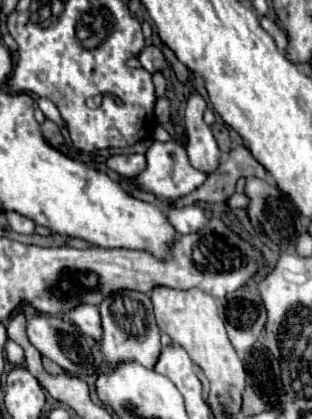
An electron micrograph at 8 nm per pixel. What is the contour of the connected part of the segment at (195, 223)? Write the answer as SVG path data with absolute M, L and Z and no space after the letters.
M196 204L182 206L182 208L168 206L166 214L168 214L168 220L176 228L178 234L196 232L196 230L200 230L206 224L206 216L204 216L204 212Z

